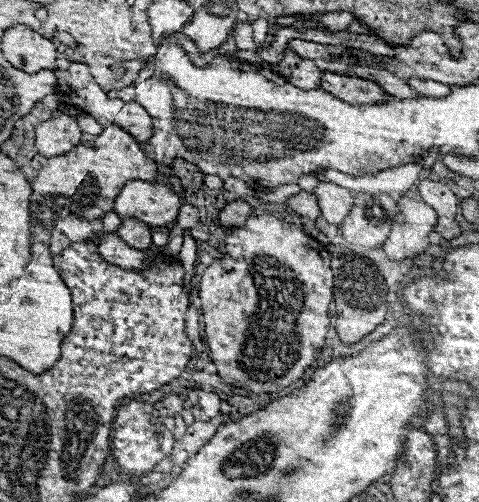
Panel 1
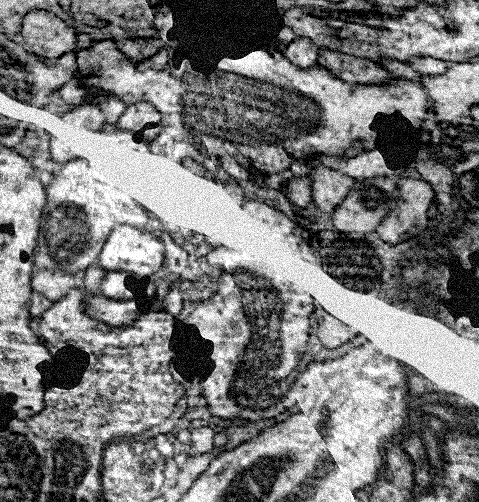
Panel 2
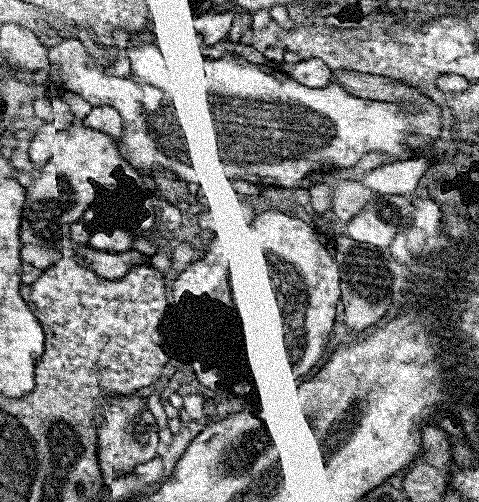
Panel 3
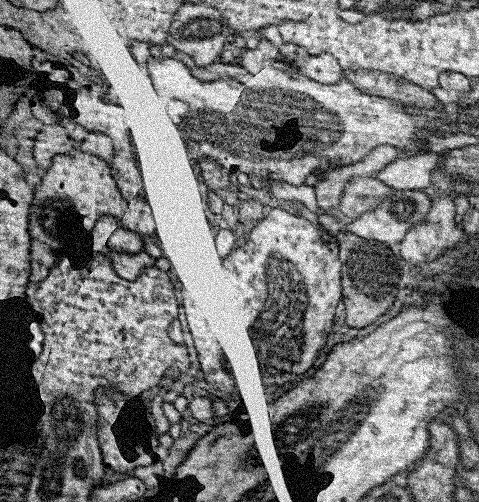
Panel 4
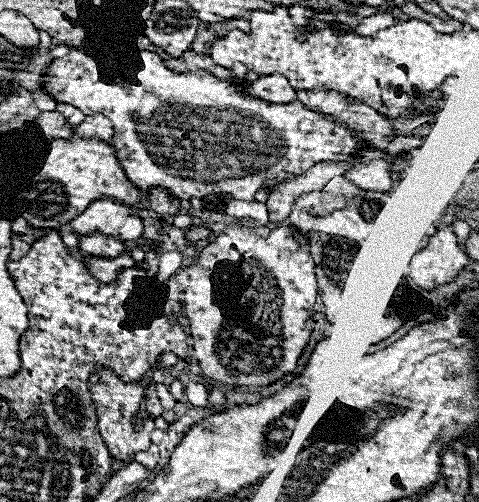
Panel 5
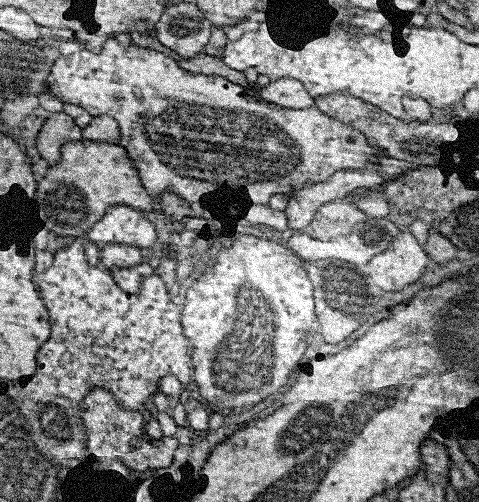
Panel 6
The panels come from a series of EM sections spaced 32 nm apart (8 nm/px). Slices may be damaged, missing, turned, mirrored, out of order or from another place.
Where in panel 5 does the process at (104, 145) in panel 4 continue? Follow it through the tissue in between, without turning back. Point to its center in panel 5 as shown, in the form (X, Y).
(96, 127)

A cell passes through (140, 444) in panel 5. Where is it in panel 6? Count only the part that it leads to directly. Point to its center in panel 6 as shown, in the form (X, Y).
(115, 443)

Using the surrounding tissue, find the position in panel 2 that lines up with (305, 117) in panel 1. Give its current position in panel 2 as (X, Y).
(300, 96)

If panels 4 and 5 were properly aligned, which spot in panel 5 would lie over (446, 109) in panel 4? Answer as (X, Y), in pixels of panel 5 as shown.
(385, 126)

